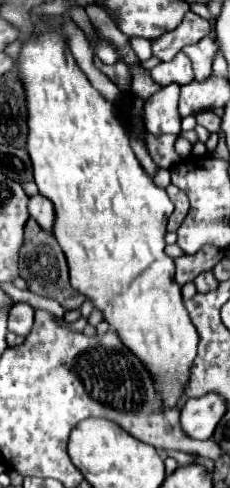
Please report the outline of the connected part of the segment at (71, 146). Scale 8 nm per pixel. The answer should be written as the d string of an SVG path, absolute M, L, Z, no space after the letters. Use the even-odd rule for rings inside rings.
M37 33L33 37L33 43L25 43L23 49L21 49L21 55L17 59L19 63L19 73L21 73L21 81L25 85L25 93L27 93L27 107L29 107L29 137L27 137L27 151L31 155L31 161L33 161L33 173L35 173L35 183L39 187L39 193L45 195L47 199L53 201L55 205L55 225L53 225L53 235L57 237L65 257L67 257L67 263L69 263L69 275L71 275L71 287L75 291L79 291L81 295L85 295L95 309L99 309L103 313L103 321L109 323L109 327L119 335L119 339L123 341L123 345L135 353L135 357L139 357L139 361L147 367L153 383L155 383L155 389L157 389L157 395L163 399L163 407L167 409L173 409L173 407L181 407L183 405L183 397L185 397L185 385L189 381L189 375L191 375L191 363L197 355L197 343L199 343L199 337L197 337L197 331L191 323L191 317L183 305L183 297L181 297L181 287L179 285L173 285L175 281L175 263L173 259L163 251L165 249L165 233L167 233L167 219L171 217L173 213L173 203L171 199L167 197L165 189L157 187L153 183L153 179L143 171L143 167L139 165L131 145L129 145L129 133L125 129L125 120L123 114L118 111L113 103L105 101L99 91L95 91L89 83L89 79L83 75L83 71L77 67L71 51L67 49L67 41L61 39L59 35L55 33Z

